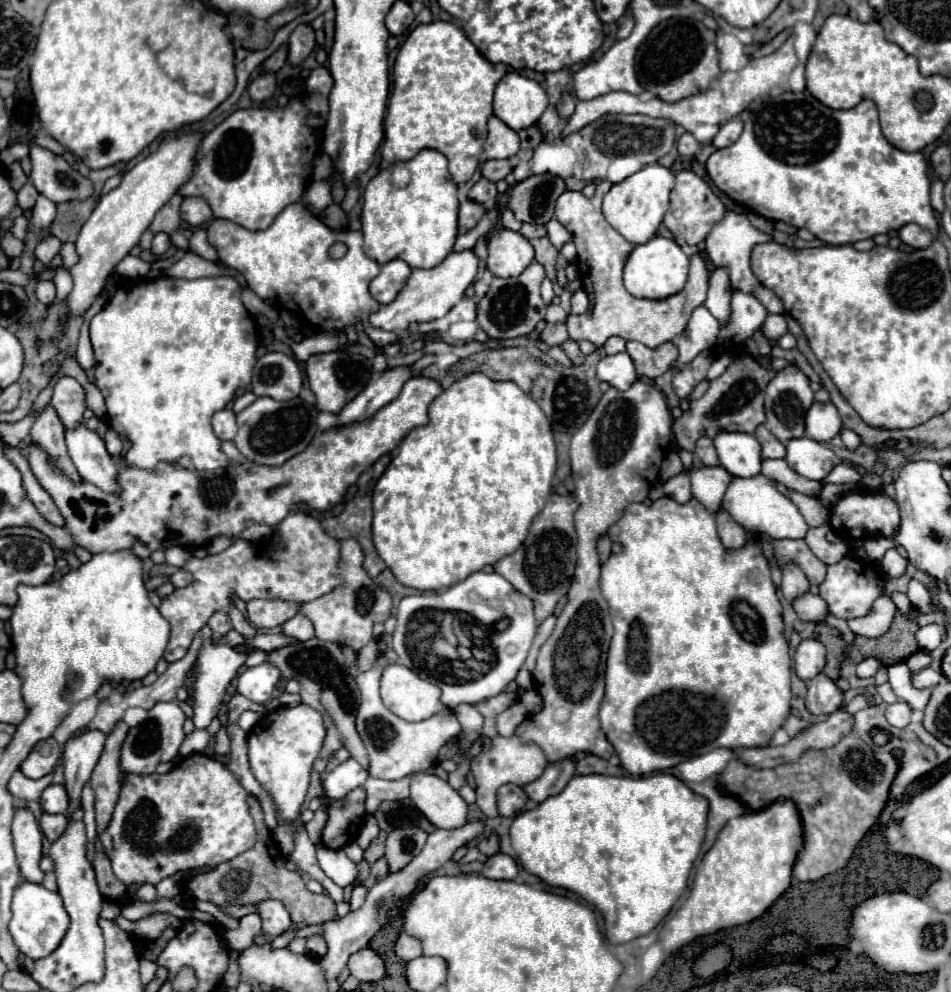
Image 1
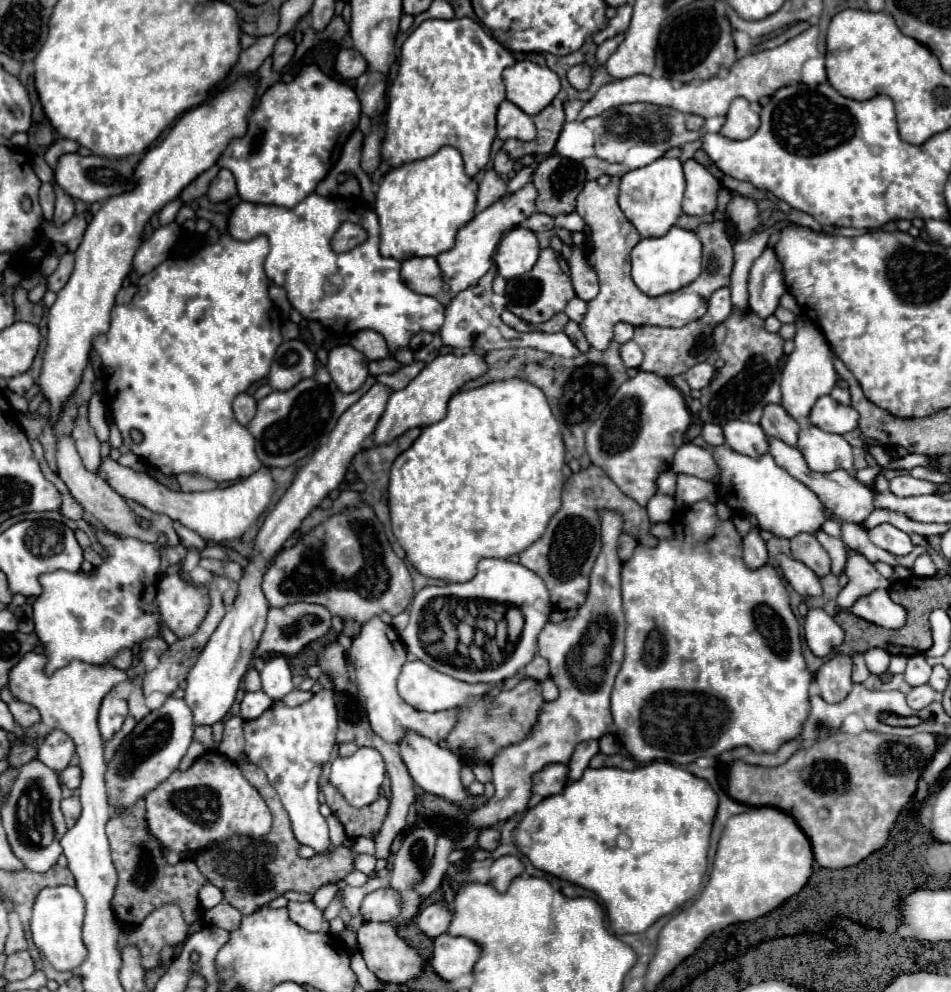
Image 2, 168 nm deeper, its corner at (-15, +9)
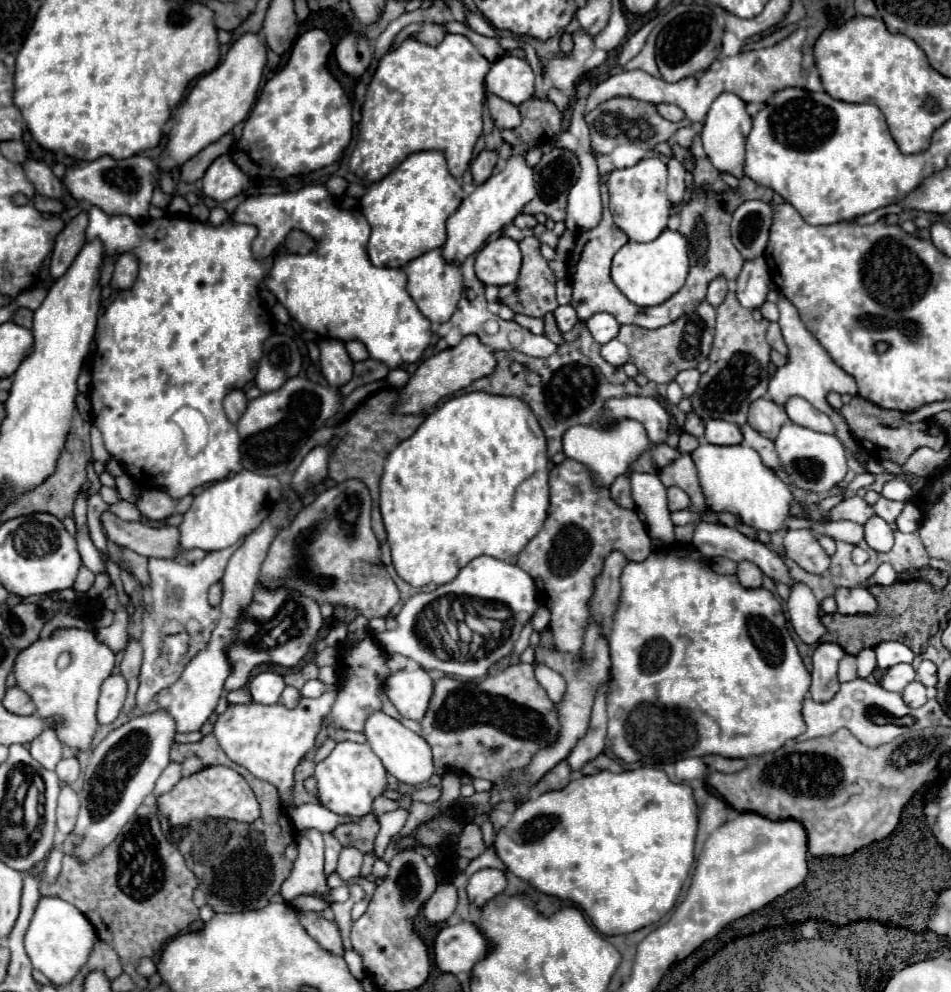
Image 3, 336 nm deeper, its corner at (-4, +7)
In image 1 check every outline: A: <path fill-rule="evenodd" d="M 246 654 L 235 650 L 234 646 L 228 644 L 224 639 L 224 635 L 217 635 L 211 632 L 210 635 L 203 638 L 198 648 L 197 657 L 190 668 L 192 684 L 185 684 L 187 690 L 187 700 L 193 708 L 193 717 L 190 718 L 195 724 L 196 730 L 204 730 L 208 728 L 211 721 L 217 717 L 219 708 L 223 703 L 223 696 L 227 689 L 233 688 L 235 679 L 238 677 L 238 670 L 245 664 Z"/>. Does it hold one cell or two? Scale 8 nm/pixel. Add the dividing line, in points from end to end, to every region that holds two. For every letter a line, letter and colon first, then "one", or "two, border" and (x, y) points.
A: one

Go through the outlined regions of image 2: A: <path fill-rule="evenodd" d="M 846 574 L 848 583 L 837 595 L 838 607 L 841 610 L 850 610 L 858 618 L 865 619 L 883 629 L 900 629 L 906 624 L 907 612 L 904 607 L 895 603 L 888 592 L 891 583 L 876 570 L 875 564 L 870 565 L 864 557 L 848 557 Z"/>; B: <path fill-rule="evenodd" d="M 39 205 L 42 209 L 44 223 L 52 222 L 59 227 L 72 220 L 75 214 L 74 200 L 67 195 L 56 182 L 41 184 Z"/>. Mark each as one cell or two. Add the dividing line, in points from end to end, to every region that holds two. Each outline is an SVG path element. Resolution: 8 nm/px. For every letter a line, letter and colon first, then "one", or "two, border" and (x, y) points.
A: two, border (887, 589), (882, 587), (872, 590), (862, 596), (850, 609)
B: two, border (53, 184), (55, 200), (51, 221)

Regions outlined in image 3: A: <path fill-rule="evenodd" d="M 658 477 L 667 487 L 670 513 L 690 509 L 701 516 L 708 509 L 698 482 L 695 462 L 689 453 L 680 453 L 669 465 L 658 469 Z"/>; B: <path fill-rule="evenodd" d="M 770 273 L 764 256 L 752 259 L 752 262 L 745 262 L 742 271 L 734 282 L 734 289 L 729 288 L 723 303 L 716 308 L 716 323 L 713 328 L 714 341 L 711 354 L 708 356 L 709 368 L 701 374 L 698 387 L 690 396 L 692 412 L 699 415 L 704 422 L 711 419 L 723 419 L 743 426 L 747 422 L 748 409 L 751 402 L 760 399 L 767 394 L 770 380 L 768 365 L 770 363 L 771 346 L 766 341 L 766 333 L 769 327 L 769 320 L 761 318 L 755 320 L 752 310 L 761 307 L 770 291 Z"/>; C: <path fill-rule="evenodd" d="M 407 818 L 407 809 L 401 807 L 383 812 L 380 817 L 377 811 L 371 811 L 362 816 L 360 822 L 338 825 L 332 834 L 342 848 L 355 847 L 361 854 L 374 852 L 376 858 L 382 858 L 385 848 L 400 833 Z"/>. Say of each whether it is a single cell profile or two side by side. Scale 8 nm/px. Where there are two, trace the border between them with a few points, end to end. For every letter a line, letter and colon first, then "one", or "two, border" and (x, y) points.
A: two, border (667, 487), (675, 485), (681, 488), (690, 498), (690, 508)
B: two, border (734, 288), (736, 299), (743, 306), (751, 310)
C: two, border (378, 816), (379, 829), (373, 842), (374, 851)

